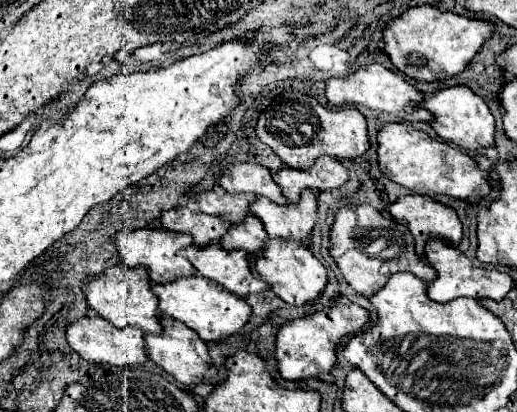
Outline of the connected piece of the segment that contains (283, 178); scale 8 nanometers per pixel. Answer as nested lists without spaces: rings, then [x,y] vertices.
[[[321,156],[309,170],[283,168],[273,174],[273,180],[283,188],[283,196],[289,202],[297,202],[303,190],[313,190],[319,194],[321,190],[335,190],[343,186],[349,180],[349,172],[345,172],[345,166],[339,160]]]

